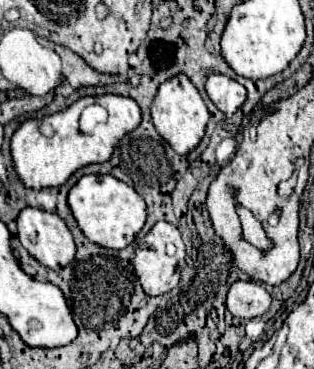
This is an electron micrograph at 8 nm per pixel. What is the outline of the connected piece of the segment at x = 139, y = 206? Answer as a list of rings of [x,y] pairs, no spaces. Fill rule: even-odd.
[[[83,175],[69,191],[69,207],[83,235],[109,249],[125,249],[145,225],[147,205],[141,195],[113,175]]]

